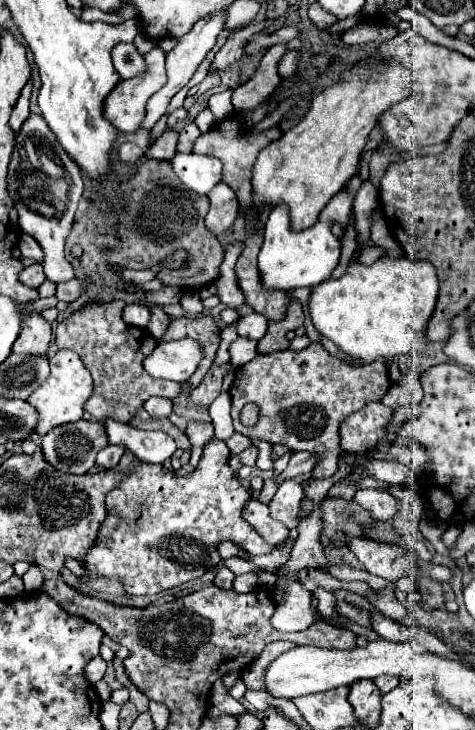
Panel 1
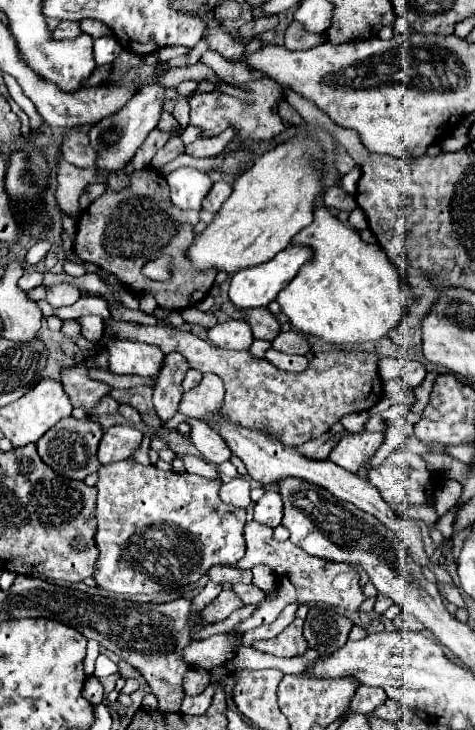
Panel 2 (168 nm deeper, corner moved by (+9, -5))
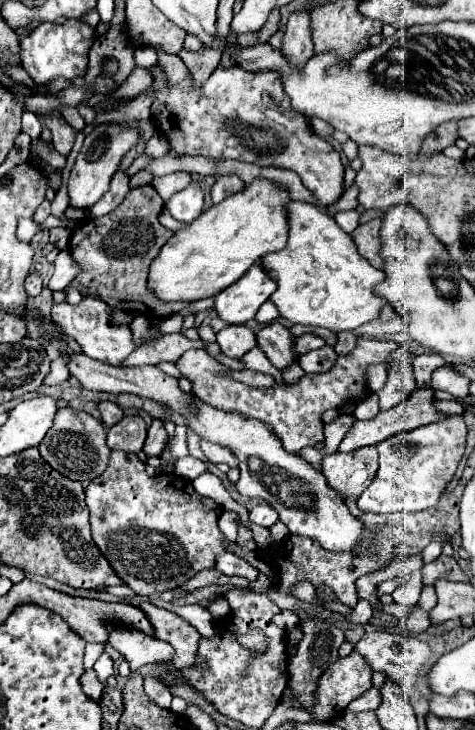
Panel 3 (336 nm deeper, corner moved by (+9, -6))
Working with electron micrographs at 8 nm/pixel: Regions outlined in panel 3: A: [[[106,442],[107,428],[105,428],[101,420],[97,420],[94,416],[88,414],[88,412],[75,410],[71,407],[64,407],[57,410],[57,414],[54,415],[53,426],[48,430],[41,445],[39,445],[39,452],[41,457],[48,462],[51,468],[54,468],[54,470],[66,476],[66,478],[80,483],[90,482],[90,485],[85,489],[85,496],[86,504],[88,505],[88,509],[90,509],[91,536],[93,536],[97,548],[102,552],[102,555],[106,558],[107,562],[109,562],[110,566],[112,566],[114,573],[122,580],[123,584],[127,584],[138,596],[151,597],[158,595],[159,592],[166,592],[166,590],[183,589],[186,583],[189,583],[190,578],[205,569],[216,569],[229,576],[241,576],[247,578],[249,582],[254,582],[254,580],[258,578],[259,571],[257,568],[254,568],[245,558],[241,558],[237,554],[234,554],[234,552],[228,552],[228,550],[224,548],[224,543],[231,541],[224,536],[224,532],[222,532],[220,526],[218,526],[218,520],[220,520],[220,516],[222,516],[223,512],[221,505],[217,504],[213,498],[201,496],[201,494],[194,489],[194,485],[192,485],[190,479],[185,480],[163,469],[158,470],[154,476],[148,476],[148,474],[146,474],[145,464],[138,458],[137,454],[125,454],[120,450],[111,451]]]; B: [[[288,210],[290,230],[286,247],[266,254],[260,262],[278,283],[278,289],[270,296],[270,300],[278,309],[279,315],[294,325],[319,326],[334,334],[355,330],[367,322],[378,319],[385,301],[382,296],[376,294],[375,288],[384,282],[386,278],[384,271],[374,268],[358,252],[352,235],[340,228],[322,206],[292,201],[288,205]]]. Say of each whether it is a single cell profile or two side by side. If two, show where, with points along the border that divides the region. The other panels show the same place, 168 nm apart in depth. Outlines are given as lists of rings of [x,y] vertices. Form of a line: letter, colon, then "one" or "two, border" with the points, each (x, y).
A: two, border (111, 451), (105, 469), (101, 474), (89, 481)
B: one

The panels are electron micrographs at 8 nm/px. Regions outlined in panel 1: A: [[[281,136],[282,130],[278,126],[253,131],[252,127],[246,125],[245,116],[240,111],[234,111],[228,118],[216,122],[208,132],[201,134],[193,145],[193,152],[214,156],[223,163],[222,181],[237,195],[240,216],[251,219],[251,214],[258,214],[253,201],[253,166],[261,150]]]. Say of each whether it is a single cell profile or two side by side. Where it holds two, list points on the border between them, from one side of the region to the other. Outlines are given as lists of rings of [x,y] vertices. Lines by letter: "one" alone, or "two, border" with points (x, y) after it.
A: one

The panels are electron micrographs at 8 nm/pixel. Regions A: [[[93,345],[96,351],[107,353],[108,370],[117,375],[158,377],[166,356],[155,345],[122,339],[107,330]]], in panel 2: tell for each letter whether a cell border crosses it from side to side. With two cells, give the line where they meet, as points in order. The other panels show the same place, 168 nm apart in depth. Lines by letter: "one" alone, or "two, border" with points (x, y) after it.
A: one

